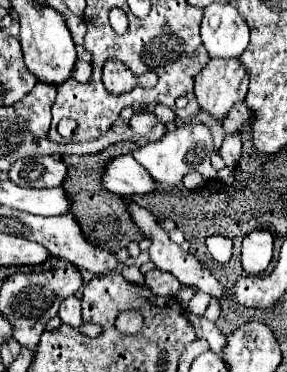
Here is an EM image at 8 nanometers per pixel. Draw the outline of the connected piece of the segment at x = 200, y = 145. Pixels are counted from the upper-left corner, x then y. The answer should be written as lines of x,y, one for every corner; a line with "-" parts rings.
185,122
177,126
173,132
167,132
163,140
149,142
143,148
137,148
133,152
135,160
161,186
167,186
167,184
177,186
181,184
181,178
189,172
201,172
207,180
217,178
217,170
211,166
211,154
213,154
213,136
211,136
211,130
203,122

